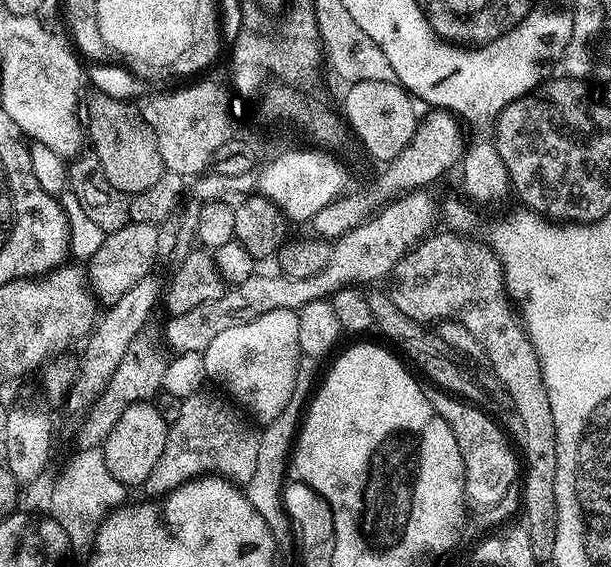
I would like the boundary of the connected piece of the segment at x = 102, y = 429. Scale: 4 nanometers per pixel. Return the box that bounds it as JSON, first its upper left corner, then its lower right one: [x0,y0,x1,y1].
[80,322,170,446]

